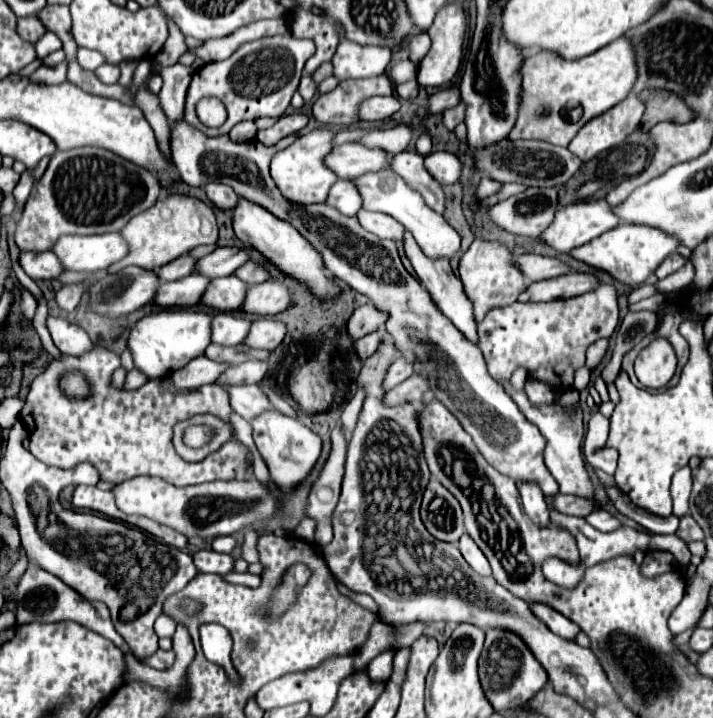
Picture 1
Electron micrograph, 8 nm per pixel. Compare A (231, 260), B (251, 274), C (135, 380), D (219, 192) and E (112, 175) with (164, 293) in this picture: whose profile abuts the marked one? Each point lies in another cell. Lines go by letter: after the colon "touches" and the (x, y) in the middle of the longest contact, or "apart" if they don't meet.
A: touches (203, 275)
B: apart
C: apart
D: apart
E: apart

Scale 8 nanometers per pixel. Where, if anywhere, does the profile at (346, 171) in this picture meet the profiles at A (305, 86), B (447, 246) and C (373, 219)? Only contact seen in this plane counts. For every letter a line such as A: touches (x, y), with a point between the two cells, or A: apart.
A: apart
B: touches (369, 172)
C: apart

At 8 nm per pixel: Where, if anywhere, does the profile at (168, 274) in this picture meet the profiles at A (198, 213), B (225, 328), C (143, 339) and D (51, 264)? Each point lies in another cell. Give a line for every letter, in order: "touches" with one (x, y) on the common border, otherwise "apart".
A: touches (171, 261)
B: apart
C: apart
D: apart

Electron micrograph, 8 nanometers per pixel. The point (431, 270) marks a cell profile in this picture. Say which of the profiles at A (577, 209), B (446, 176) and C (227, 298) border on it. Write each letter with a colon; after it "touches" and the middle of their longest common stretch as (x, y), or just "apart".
A: apart
B: apart
C: apart

